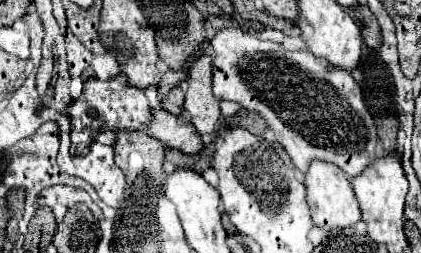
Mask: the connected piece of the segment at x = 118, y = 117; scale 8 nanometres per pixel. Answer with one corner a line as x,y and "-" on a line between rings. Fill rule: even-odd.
119,75
111,81
99,81
89,79
83,85
83,93
77,101
69,105
69,117
71,117
71,155
87,155
91,143
95,141
95,135
111,129
111,131
137,131
149,125
151,121
151,107
141,89
129,83
127,75

